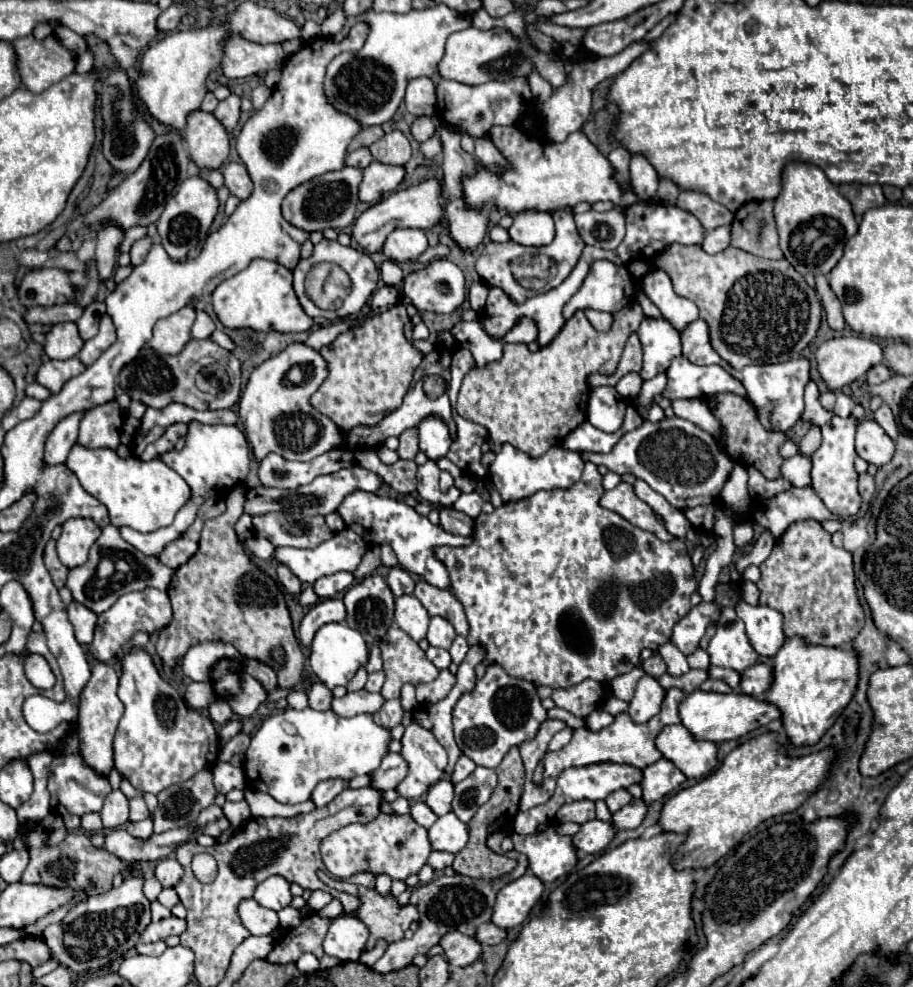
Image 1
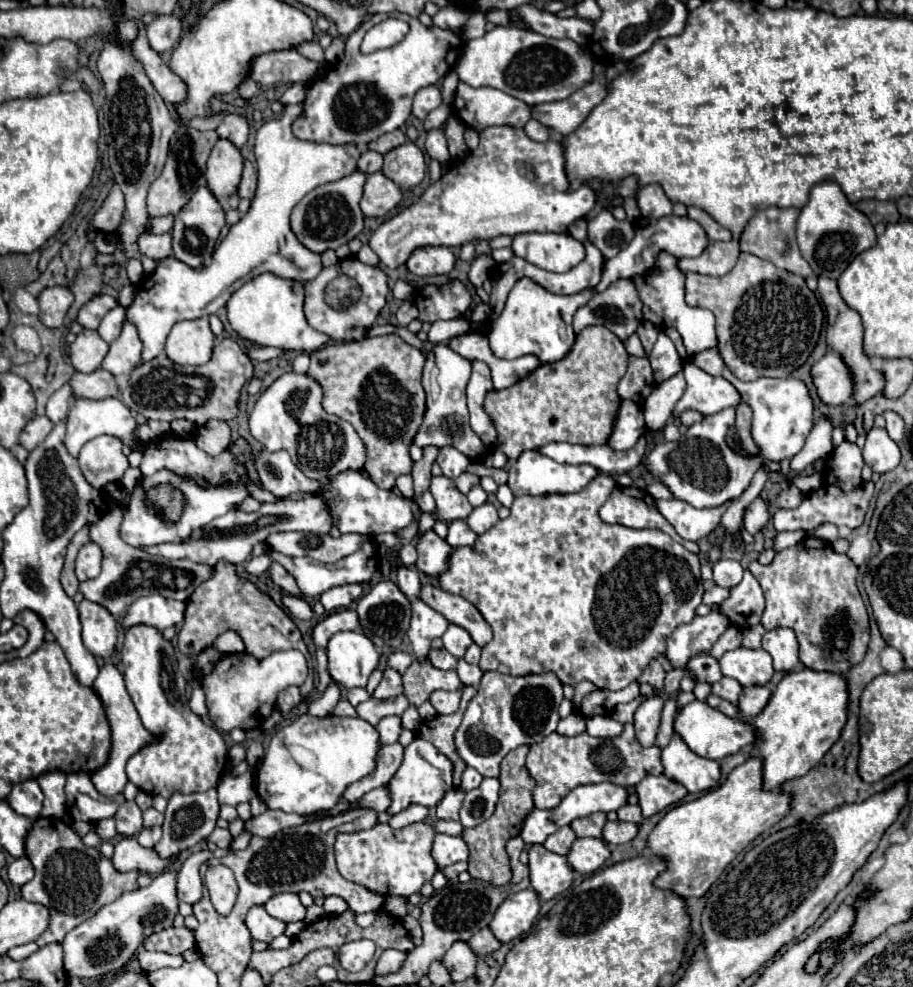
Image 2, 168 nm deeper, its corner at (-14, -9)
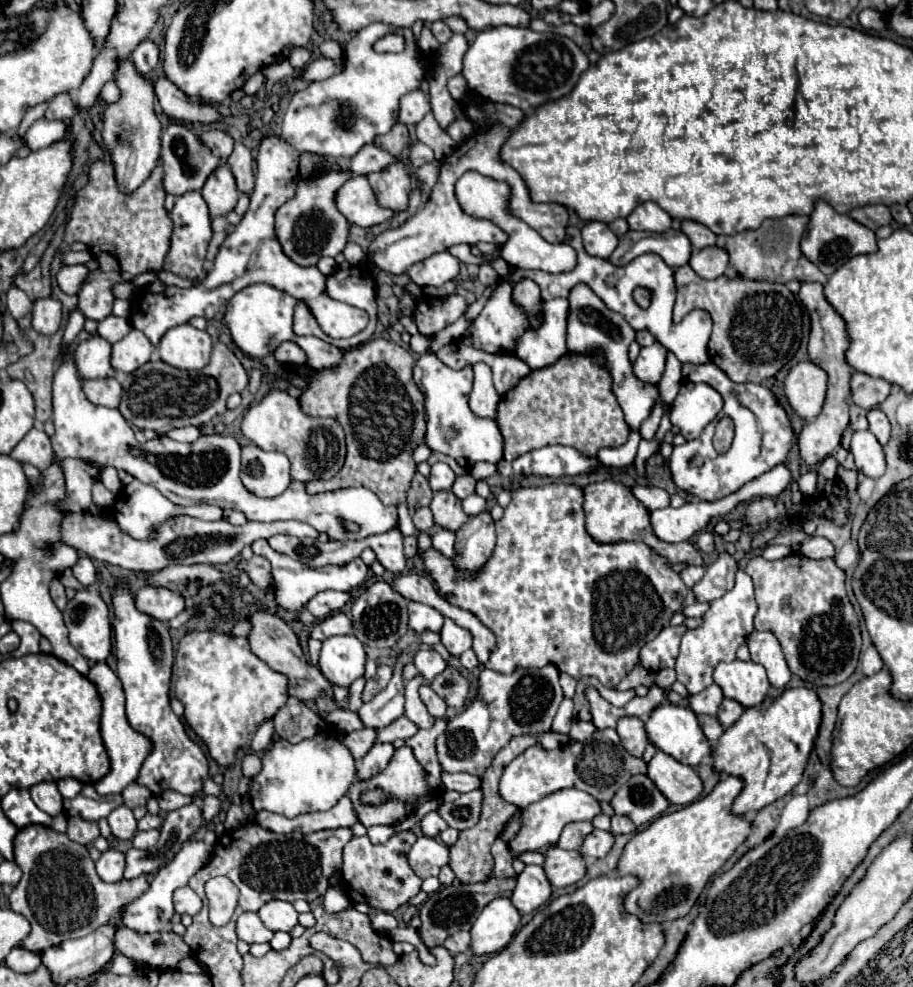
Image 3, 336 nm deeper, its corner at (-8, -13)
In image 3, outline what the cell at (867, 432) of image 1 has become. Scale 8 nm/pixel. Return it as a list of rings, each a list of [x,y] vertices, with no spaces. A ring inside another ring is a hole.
[[[869,430],[853,432],[849,452],[855,456],[855,466],[869,478],[879,478],[885,472],[885,456],[877,438]]]

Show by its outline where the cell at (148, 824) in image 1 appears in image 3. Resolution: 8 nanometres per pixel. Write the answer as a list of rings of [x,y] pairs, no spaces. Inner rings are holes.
[[[159,830],[137,832],[137,834],[135,834],[135,838],[133,838],[133,846],[135,846],[135,848],[143,848],[143,850],[147,850],[147,848],[155,846],[155,844],[157,844],[157,840],[159,840]]]

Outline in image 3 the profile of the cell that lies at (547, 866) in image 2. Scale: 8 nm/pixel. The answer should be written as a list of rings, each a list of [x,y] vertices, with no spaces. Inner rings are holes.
[[[525,866],[525,870],[517,878],[517,886],[511,894],[513,906],[519,914],[529,914],[543,906],[551,896],[551,884],[545,878],[541,866]]]

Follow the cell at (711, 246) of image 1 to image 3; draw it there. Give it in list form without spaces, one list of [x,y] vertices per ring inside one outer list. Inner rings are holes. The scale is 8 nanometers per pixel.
[[[709,246],[705,250],[693,252],[691,260],[689,260],[691,268],[701,276],[701,278],[719,278],[725,274],[727,266],[729,266],[729,256],[723,248],[717,246]]]

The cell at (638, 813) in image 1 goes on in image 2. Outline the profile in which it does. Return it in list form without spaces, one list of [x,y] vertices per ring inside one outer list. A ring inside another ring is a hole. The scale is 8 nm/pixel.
[[[607,822],[603,830],[603,838],[609,844],[625,844],[631,842],[639,832],[639,824],[633,822]]]

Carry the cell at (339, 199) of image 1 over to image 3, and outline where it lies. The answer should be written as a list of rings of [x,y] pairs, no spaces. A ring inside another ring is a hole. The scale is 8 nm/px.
[[[327,172],[309,182],[297,184],[297,194],[277,208],[275,234],[285,252],[299,266],[315,266],[323,256],[337,256],[343,252],[349,236],[349,222],[335,206],[335,192],[351,178],[351,172]]]

